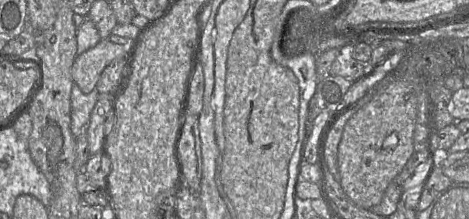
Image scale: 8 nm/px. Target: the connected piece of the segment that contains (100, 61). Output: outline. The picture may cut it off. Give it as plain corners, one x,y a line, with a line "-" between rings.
101,39
95,47
75,58
71,68
73,82
84,94
89,94
96,89
102,72
111,62
117,58
129,60
131,53
131,43
120,45

